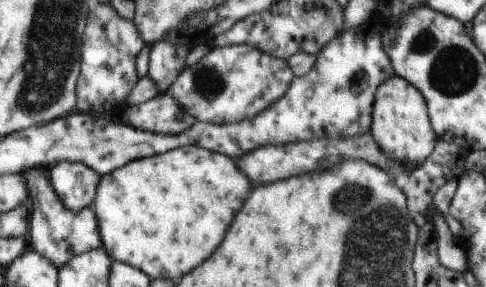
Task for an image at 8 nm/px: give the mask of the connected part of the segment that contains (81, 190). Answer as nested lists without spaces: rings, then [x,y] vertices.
[[[61,161],[50,168],[50,181],[64,207],[81,211],[94,202],[102,174],[86,164]]]

